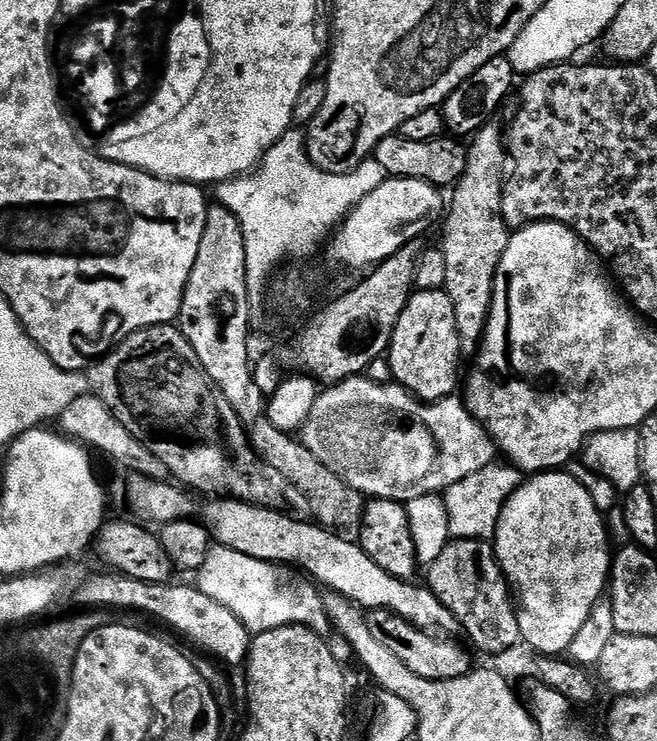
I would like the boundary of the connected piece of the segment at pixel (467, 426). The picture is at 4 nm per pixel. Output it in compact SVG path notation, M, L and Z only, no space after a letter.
M364 374L325 387L310 406L302 425L303 432L302 443L306 450L318 458L326 470L338 474L342 482L361 492L365 498L378 500L407 502L419 496L443 493L494 460L491 438L468 413L467 405L459 395L425 402L417 400L407 388L401 388L395 382L376 383Z

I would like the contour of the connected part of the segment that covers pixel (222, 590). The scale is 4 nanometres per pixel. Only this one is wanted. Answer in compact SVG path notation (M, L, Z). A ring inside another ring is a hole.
M216 544L209 547L194 584L214 601L233 611L251 635L294 624L305 625L323 638L331 633L321 591L307 577L287 566L262 562Z

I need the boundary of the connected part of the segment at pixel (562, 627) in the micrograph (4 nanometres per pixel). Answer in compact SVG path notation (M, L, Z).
M549 470L529 475L504 503L496 523L494 555L504 578L514 589L518 605L516 617L521 641L540 656L559 657L588 624L600 595L605 595L610 580L613 553L608 552L608 532L604 529L602 510L590 498L586 486L568 470Z

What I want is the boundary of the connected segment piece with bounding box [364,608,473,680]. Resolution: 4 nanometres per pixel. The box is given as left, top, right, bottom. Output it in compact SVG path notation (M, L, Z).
M385 608L371 609L365 615L364 622L370 630L370 638L374 638L378 646L386 646L386 650L390 650L390 654L394 654L394 658L398 658L402 666L410 666L410 670L414 670L414 674L422 678L449 680L466 675L473 667L471 658L452 641L452 638L441 638L431 631L416 628L401 616L387 612Z

